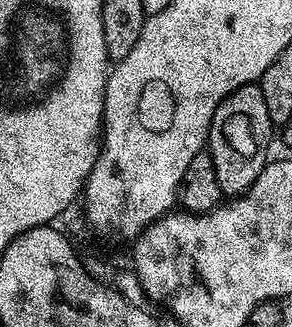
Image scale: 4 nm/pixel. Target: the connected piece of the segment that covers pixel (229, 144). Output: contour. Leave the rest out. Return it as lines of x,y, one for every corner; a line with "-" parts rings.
258,84
243,86
218,104
214,120
208,129
206,153
212,157
212,167
220,181
220,193
224,196
239,196
248,191
258,180
270,155
264,149
272,142
274,127
270,112
266,112
266,99

